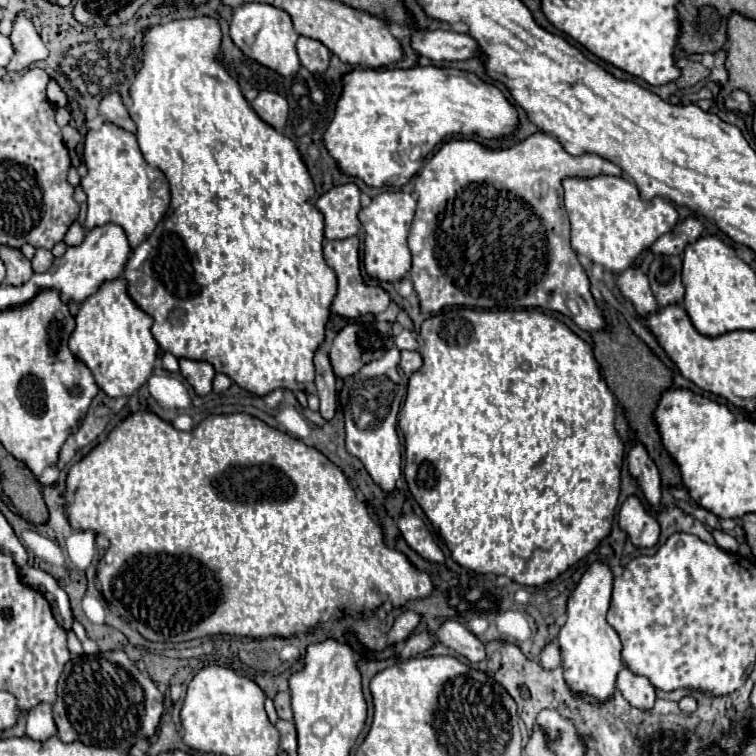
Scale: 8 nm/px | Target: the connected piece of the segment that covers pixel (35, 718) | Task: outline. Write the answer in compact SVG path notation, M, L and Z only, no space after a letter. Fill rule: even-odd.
M42 702L34 706L26 718L26 736L36 742L44 742L54 734L56 734L56 724L52 718L52 704Z

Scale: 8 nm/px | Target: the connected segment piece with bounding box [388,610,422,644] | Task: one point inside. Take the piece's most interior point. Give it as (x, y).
(404, 626)

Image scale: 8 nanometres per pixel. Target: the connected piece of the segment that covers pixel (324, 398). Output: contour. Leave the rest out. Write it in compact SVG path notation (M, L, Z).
M324 348L316 352L314 366L316 366L316 392L320 398L320 414L324 420L332 420L336 414L336 376L332 372Z

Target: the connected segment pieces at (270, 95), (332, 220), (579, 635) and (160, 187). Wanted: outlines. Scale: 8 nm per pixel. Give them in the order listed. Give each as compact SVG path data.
M264 90L256 96L256 100L250 106L272 128L276 128L276 130L284 128L286 118L288 118L288 104L280 94Z
M356 184L334 186L326 194L322 194L316 202L316 208L326 218L324 234L328 240L350 238L360 230L360 190Z
M596 560L584 574L568 598L568 620L560 628L558 644L562 650L562 668L566 684L576 692L588 692L598 700L610 698L616 688L616 674L622 668L618 632L606 622L612 598L612 570Z
M104 122L100 130L86 132L84 162L88 174L82 178L80 186L88 196L86 226L94 228L106 222L120 224L132 248L146 240L170 204L170 186L162 170L144 160L136 136L112 122Z

